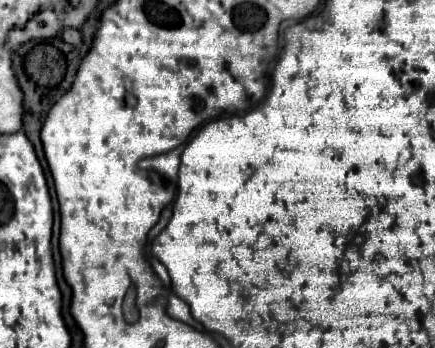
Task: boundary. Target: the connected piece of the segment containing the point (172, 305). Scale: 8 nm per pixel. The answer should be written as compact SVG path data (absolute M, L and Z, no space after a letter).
M171 294L169 296L169 308L167 308L167 312L169 312L169 316L173 316L175 320L181 320L181 322L185 322L185 324L193 324L193 328L197 328L197 330L203 330L203 326L199 324L199 322L191 322L191 310L189 310L189 306L179 298L179 296L175 296L175 294Z

